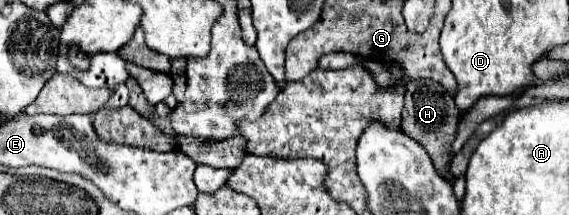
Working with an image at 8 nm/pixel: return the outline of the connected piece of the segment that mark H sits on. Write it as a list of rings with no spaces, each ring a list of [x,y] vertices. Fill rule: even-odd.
[[[434,80],[406,82],[406,104],[404,104],[404,112],[402,112],[402,130],[410,138],[414,138],[420,146],[426,148],[426,152],[430,154],[430,158],[434,162],[434,168],[450,184],[454,182],[454,176],[450,172],[450,162],[454,158],[452,142],[456,138],[458,120],[460,120],[460,110],[454,102],[454,96],[448,94],[438,82],[434,82]]]

